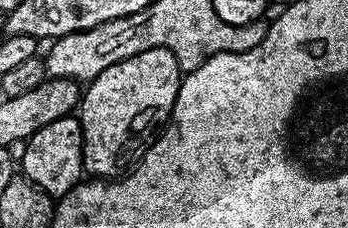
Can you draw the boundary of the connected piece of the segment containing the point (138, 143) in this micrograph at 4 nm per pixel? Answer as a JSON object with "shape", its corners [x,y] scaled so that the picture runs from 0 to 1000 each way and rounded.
{"shape":[[[477,202],[422,211],[342,281],[319,281],[241,382],[227,452],[227,513],[239,561],[241,759],[279,789],[325,789],[356,768],[428,649],[428,627],[486,526],[520,382],[526,294]]]}

